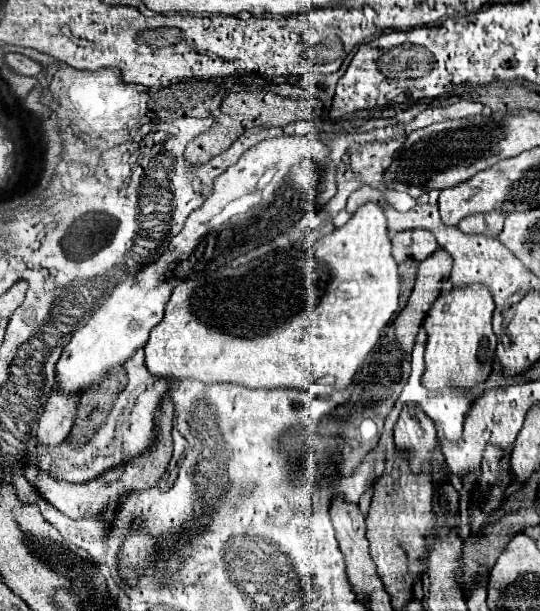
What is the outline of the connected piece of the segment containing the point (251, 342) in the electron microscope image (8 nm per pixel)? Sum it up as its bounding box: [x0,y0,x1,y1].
[146,203,400,397]

